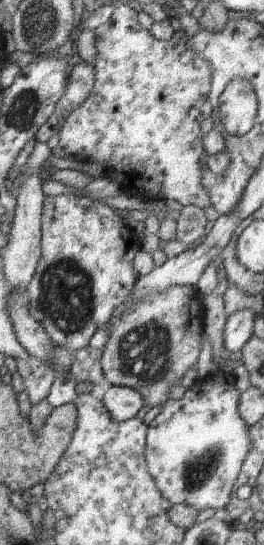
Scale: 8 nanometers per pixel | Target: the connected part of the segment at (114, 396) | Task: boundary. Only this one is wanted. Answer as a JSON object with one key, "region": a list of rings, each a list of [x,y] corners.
{"region":[[[112,385],[101,402],[110,417],[117,422],[135,418],[140,409],[145,406],[144,400],[136,390],[119,385]]]}

